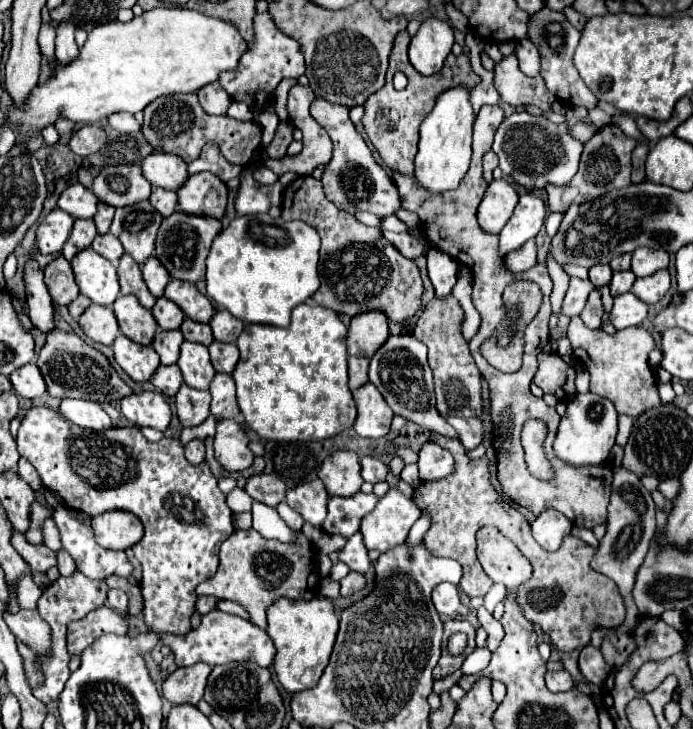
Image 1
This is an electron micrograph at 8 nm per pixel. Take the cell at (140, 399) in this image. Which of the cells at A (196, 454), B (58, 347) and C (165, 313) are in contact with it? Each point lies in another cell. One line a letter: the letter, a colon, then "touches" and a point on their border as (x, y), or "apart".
A: apart
B: touches (124, 397)
C: apart

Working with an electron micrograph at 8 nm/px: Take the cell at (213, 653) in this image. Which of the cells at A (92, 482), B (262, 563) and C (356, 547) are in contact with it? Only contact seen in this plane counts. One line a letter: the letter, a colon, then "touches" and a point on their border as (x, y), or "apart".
A: touches (177, 633)
B: touches (256, 625)
C: apart

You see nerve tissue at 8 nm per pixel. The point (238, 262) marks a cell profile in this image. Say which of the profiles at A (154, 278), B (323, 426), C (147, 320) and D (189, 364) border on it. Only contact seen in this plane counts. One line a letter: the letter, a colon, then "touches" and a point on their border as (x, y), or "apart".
A: apart
B: touches (277, 326)
C: apart
D: apart

